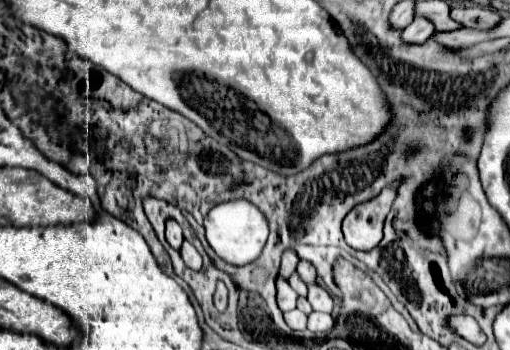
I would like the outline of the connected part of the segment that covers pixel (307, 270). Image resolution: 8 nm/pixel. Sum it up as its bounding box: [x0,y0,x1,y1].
[297,261,315,283]

